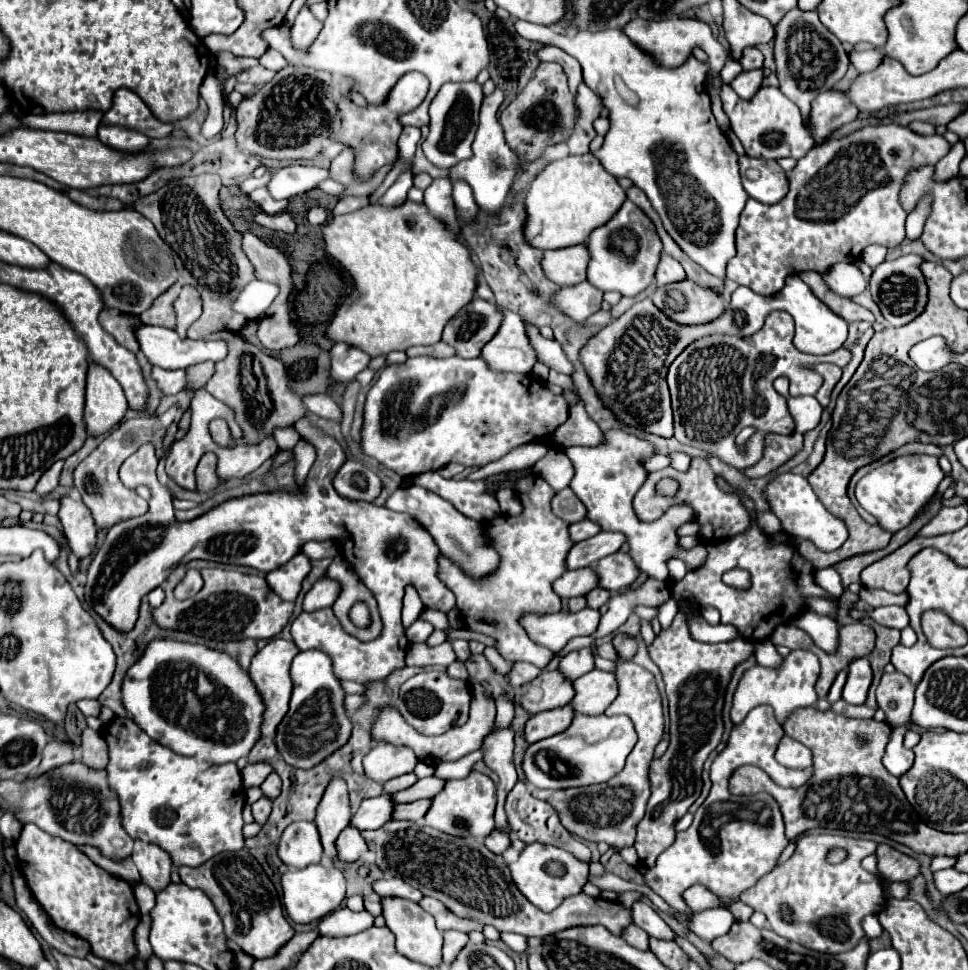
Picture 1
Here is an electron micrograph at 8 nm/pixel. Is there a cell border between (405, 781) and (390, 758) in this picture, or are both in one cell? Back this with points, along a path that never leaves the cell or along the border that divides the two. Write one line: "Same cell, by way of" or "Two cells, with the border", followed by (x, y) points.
Two cells, with the border (382, 784), (384, 782), (387, 782), (388, 780), (391, 780), (392, 778), (402, 776), (402, 774), (413, 773)

